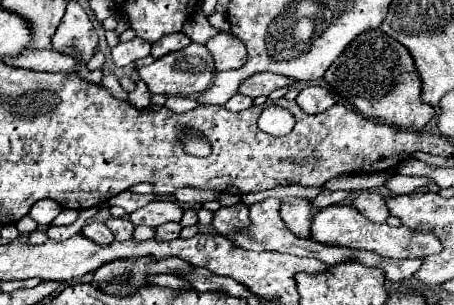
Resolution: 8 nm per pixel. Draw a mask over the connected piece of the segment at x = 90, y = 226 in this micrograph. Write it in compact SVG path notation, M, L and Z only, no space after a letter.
M93 221L93 223L87 223L81 231L81 235L89 237L89 239L95 239L99 245L109 245L113 243L113 233L105 227L105 223L99 223L99 221Z

